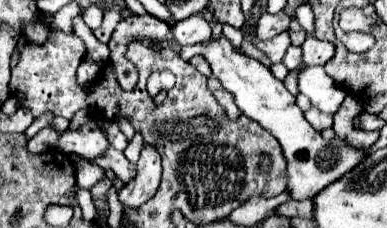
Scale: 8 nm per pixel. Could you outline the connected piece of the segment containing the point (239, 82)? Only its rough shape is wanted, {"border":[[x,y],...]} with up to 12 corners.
{"border":[[223,34],[183,46],[201,54],[239,110],[287,158],[293,200],[347,174],[363,150],[325,142],[267,66]]}

